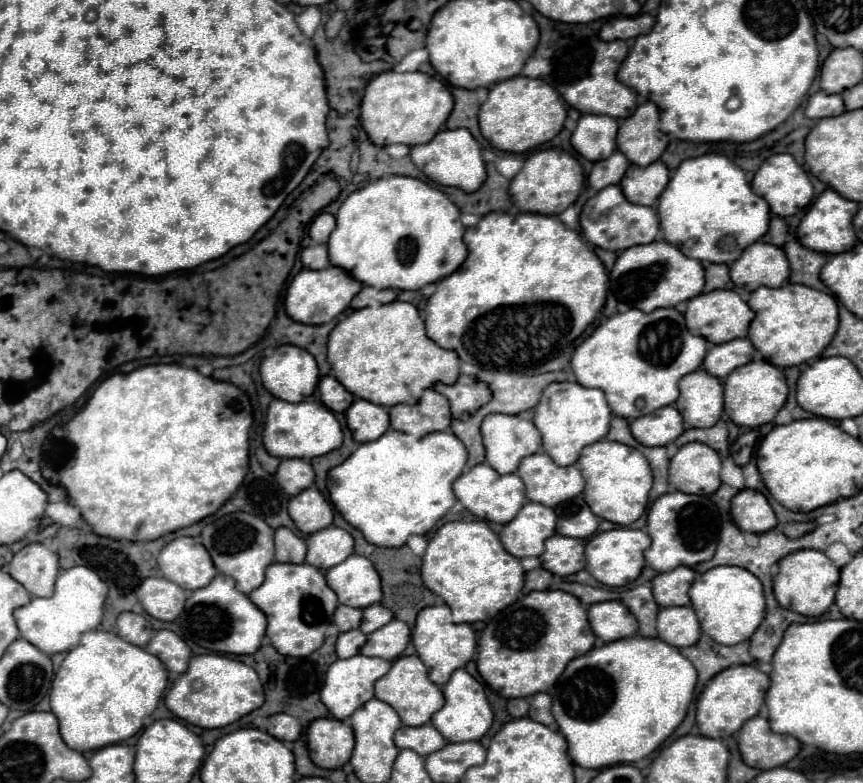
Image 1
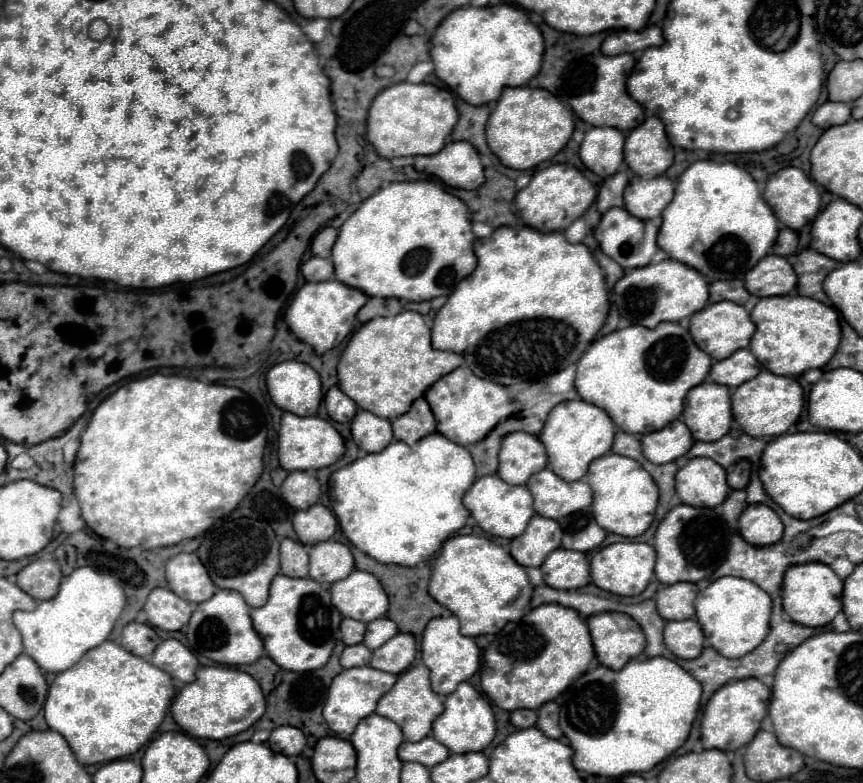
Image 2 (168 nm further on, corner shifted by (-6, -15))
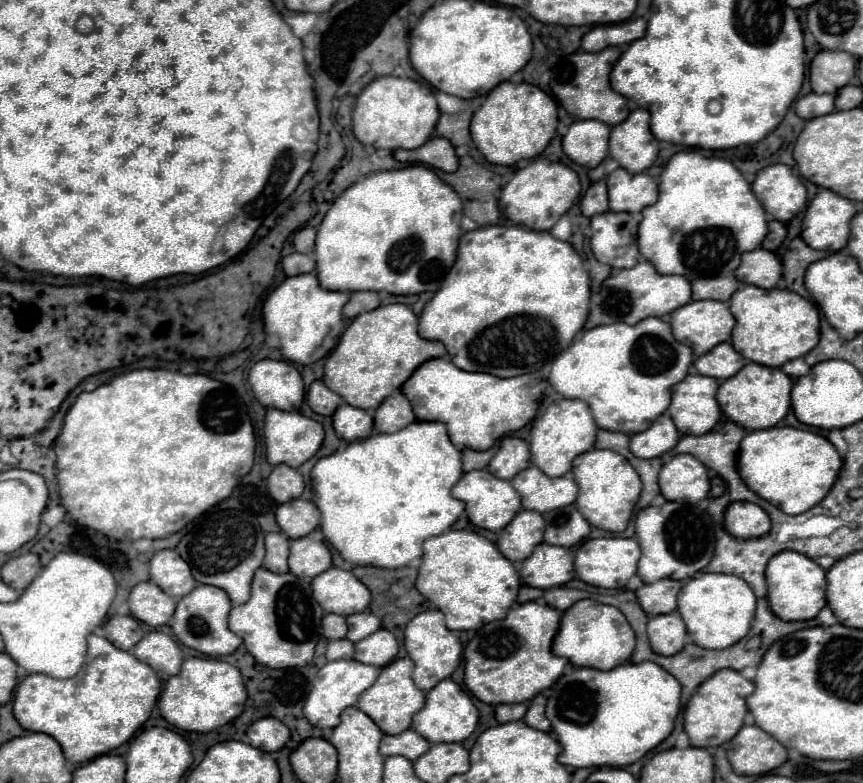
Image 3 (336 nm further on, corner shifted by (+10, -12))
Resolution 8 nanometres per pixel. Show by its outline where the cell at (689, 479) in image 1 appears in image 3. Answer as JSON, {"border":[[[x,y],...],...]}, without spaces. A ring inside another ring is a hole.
{"border":[[[680,454],[674,456],[658,476],[660,492],[666,500],[676,502],[700,502],[710,492],[710,478],[704,464],[700,464],[694,456]]]}

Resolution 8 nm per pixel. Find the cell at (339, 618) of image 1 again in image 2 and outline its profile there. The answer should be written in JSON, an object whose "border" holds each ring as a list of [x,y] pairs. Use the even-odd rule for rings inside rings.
{"border":[[[342,619],[340,633],[342,633],[344,645],[356,645],[356,643],[362,643],[364,633],[366,633],[366,625],[356,619]]]}

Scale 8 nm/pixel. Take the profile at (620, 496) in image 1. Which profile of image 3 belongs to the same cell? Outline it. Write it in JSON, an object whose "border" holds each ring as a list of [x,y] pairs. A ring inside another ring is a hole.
{"border":[[[588,450],[576,456],[571,472],[580,488],[576,500],[580,514],[596,528],[608,532],[624,532],[642,490],[642,482],[632,464],[628,464],[624,456],[612,450]]]}

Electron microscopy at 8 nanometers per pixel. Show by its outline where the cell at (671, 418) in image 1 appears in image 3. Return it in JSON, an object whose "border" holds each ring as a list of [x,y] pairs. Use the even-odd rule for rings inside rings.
{"border":[[[662,414],[648,430],[630,436],[630,448],[634,456],[658,458],[664,452],[670,452],[676,446],[676,440],[680,440],[678,428],[668,414]]]}

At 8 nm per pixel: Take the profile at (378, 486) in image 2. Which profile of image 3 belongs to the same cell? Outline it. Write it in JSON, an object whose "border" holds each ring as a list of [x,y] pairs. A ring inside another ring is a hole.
{"border":[[[412,422],[408,424],[408,428],[402,428],[400,432],[394,434],[374,434],[368,440],[356,440],[350,442],[342,452],[334,452],[330,456],[320,458],[311,471],[311,485],[313,489],[313,502],[318,506],[320,514],[322,514],[322,534],[325,541],[332,549],[340,552],[340,556],[356,566],[378,566],[378,568],[402,568],[406,566],[410,560],[414,558],[422,558],[422,544],[426,538],[430,536],[438,536],[440,532],[446,532],[456,520],[458,516],[464,512],[464,502],[452,498],[450,490],[452,486],[460,480],[462,476],[462,460],[460,460],[460,450],[450,442],[448,432],[444,428],[444,424],[440,422]]]}

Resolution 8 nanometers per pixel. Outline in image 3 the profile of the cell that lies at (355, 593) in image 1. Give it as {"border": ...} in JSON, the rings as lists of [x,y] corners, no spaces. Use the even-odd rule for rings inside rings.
{"border":[[[330,568],[312,580],[314,600],[332,614],[350,616],[364,612],[370,604],[370,590],[348,570]]]}

